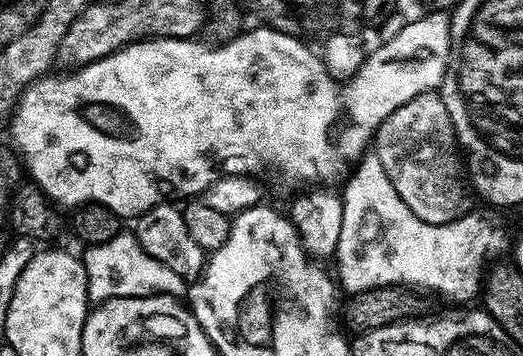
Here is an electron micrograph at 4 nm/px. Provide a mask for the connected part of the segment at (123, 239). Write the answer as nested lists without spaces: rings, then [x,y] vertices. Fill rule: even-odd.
[[[118,232],[106,242],[94,242],[83,254],[85,275],[89,281],[89,297],[100,304],[108,298],[142,298],[148,294],[170,294],[172,298],[184,299],[187,282],[167,264],[155,260],[139,244],[131,232]]]

